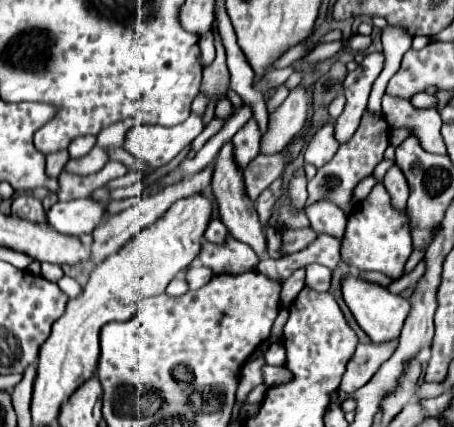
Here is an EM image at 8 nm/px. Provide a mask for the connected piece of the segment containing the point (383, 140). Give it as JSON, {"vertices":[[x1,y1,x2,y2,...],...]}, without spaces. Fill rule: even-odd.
{"vertices":[[365,111,363,117,361,117,361,123,357,127,357,131,353,133,353,137,339,145,335,157,325,163,321,169,317,169,317,175,313,179,307,181,307,203,305,207,317,203,317,201,331,201,335,205,339,205,345,213,351,211,351,205,353,205,353,189,355,185,369,177,375,169,375,165,383,159,383,153,389,145,389,125,387,121,383,119,383,115,379,113,371,113,371,111]]}

